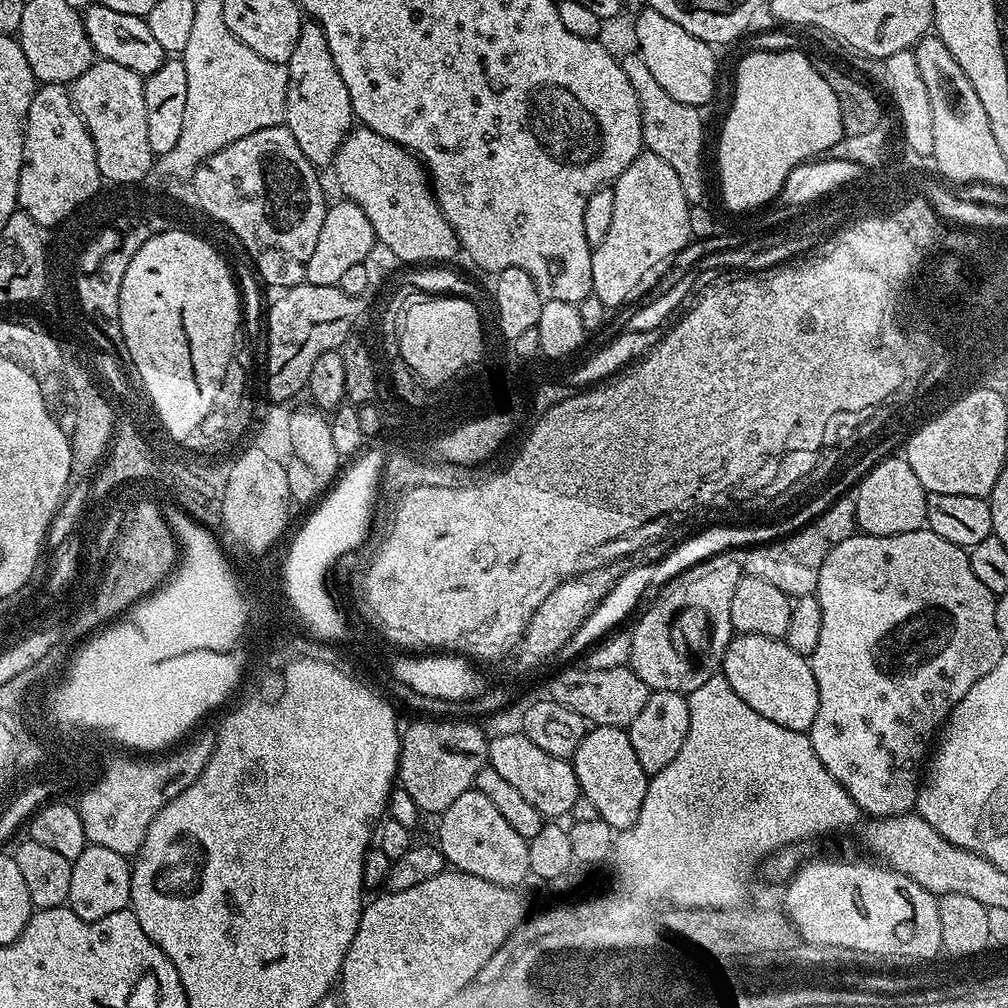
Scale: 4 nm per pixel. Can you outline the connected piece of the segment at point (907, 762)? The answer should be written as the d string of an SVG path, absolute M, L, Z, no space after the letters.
M927 527L919 528L913 532L894 534L893 536L854 534L850 538L846 538L846 542L838 542L838 546L834 546L834 550L830 550L830 554L826 554L826 562L822 562L822 574L818 574L818 586L814 594L822 606L822 635L818 637L818 646L814 649L814 654L810 658L814 682L818 682L818 714L814 714L814 722L810 729L814 754L818 754L822 766L826 766L826 770L830 770L830 774L834 774L834 778L846 790L846 794L850 794L850 798L856 803L857 809L861 813L865 812L863 814L865 817L883 818L885 816L909 815L916 807L916 793L922 783L922 765L929 755L928 743L931 742L932 735L935 732L937 735L938 729L947 721L948 715L954 710L954 706L958 706L958 702L962 702L962 698L966 698L966 693L970 691L970 686L974 686L974 682L978 682L978 678L983 678L998 663L998 658L1002 658L1002 654L1006 651L1006 646L998 634L998 626L996 625L996 597L993 596L990 590L986 590L986 586L982 586L982 582L978 582L978 577L974 574L974 570L970 570L968 552L958 546L954 546L954 542L946 542L946 538L938 538L938 534L929 532Z

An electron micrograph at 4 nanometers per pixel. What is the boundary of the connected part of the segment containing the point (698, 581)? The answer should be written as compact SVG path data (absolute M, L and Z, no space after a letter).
M729 551L690 566L656 592L656 601L630 629L629 642L628 664L649 690L687 694L721 671L728 643L734 635L730 601L741 575L741 557Z

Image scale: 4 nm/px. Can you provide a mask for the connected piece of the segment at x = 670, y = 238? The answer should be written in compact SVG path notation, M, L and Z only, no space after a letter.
M644 150L619 178L614 181L614 219L610 222L610 230L606 238L592 249L592 295L604 304L605 309L615 310L629 303L628 299L640 288L640 283L647 278L663 260L676 256L692 236L690 230L690 207L686 194L682 194L682 182L678 182L678 174L658 158L658 154Z

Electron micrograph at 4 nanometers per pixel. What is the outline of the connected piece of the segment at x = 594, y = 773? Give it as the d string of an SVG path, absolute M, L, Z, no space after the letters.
M593 727L585 731L576 755L571 757L570 763L576 772L581 793L586 798L590 798L590 802L594 802L601 820L610 822L610 826L614 826L617 830L629 828L634 826L634 822L638 822L638 814L642 811L642 798L646 798L650 778L642 770L642 765L638 763L638 757L634 754L634 746L630 746L630 738L625 729Z

